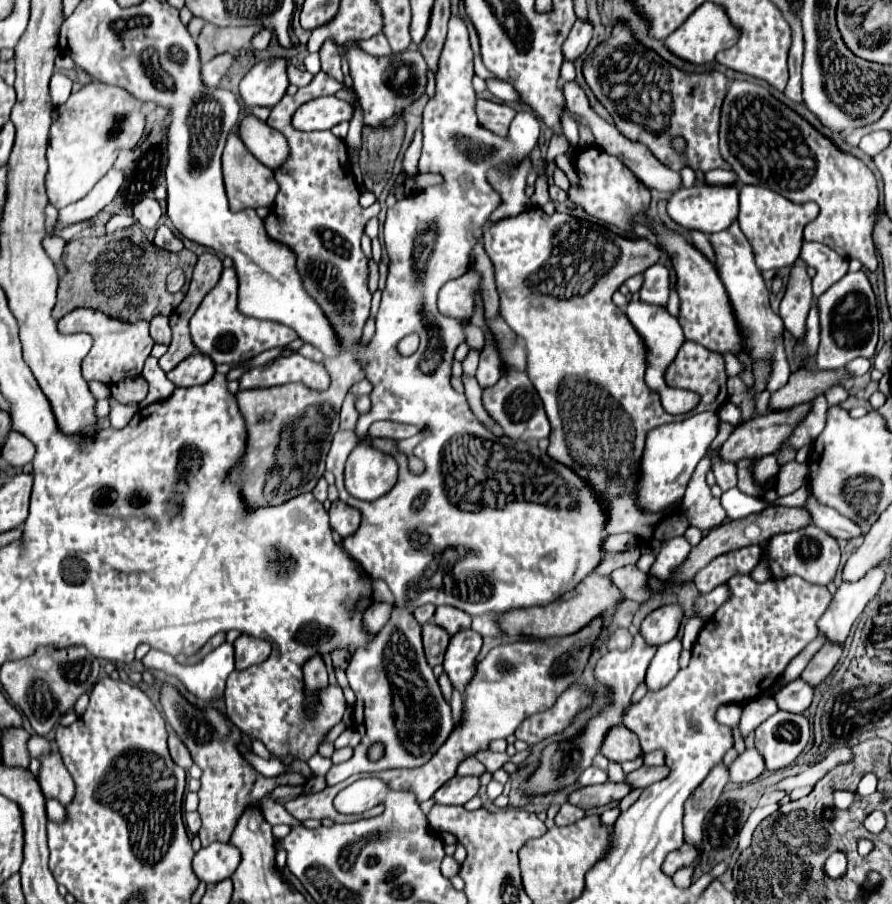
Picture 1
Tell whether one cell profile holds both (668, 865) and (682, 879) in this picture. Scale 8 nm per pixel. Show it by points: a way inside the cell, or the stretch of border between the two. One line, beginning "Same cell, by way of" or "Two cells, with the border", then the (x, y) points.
Two cells, with the border (673, 877), (673, 874), (675, 874), (675, 872), (677, 872), (679, 868), (692, 864), (694, 862), (694, 859), (696, 859), (696, 855)

